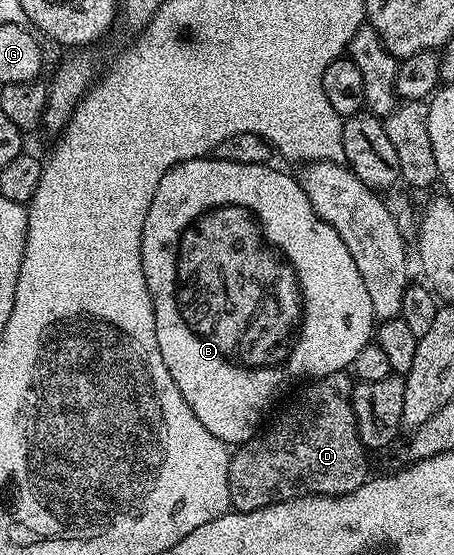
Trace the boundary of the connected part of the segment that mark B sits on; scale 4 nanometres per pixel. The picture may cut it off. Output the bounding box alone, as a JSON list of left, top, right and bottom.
[142,155,376,447]

